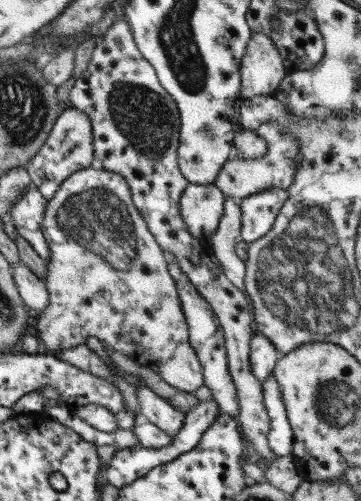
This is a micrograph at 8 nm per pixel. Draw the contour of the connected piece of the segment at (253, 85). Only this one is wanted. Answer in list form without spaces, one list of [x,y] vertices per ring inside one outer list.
[[[254,32],[241,61],[241,94],[245,99],[271,95],[287,75],[282,56],[272,38]]]

